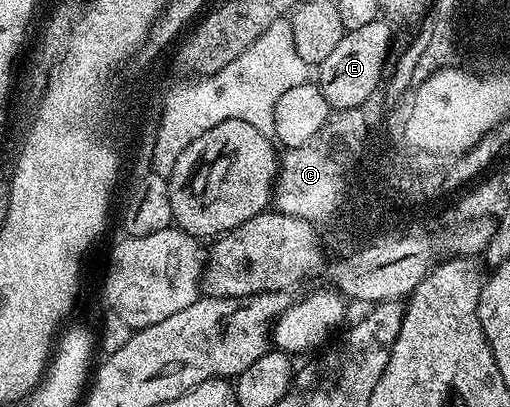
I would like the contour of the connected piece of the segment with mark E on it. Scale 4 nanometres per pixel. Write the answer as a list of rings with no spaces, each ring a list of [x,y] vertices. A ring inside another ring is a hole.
[[[384,17],[367,21],[367,25],[359,29],[346,31],[343,41],[339,41],[339,45],[335,45],[335,49],[327,57],[323,57],[321,63],[316,64],[315,82],[333,111],[364,108],[365,102],[376,93],[377,86],[382,86],[381,74],[385,71],[385,58],[388,57],[389,46],[393,43],[393,30],[395,30],[394,24]]]

